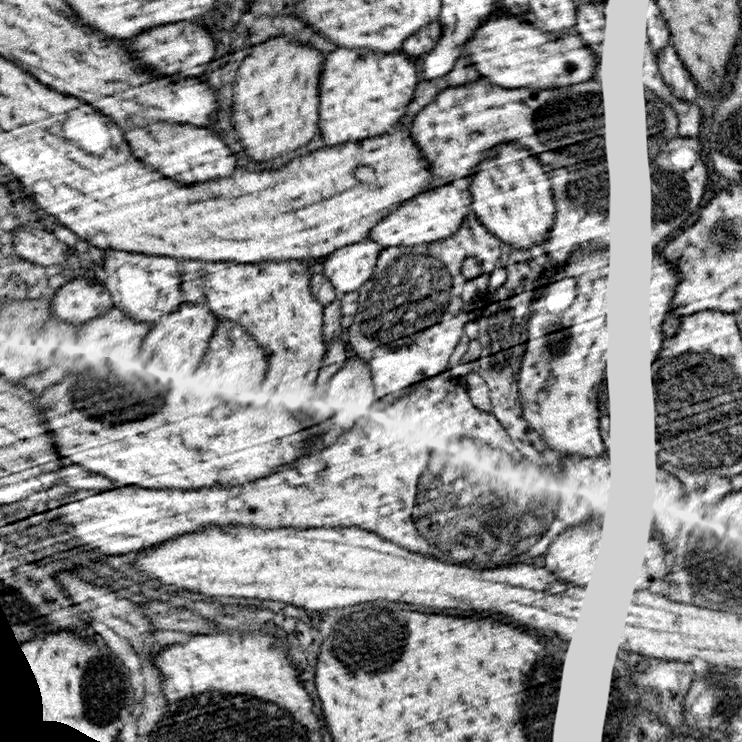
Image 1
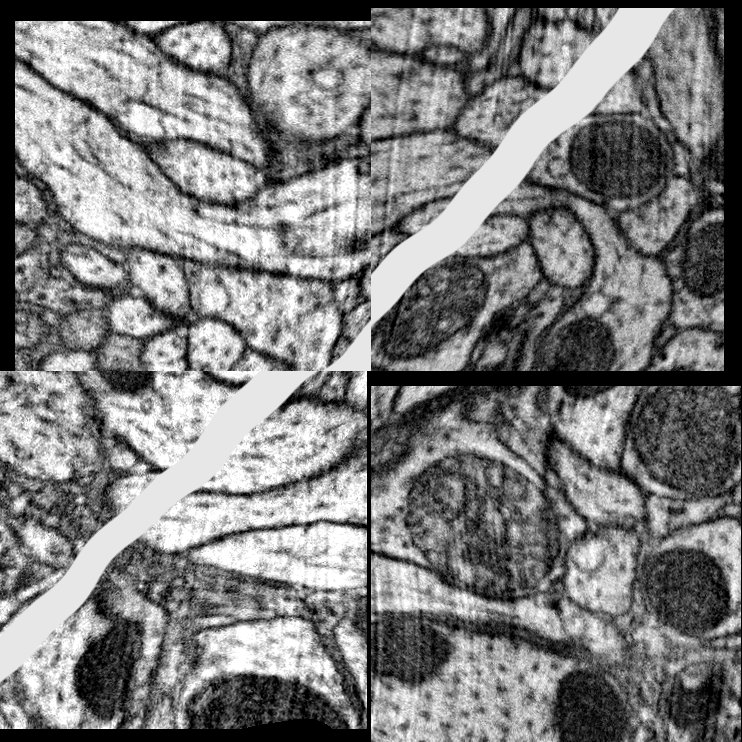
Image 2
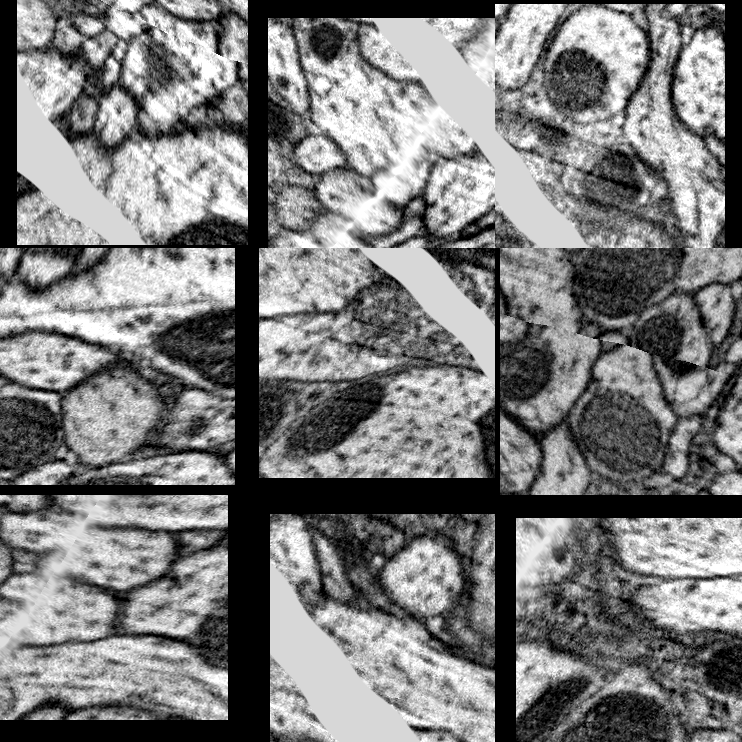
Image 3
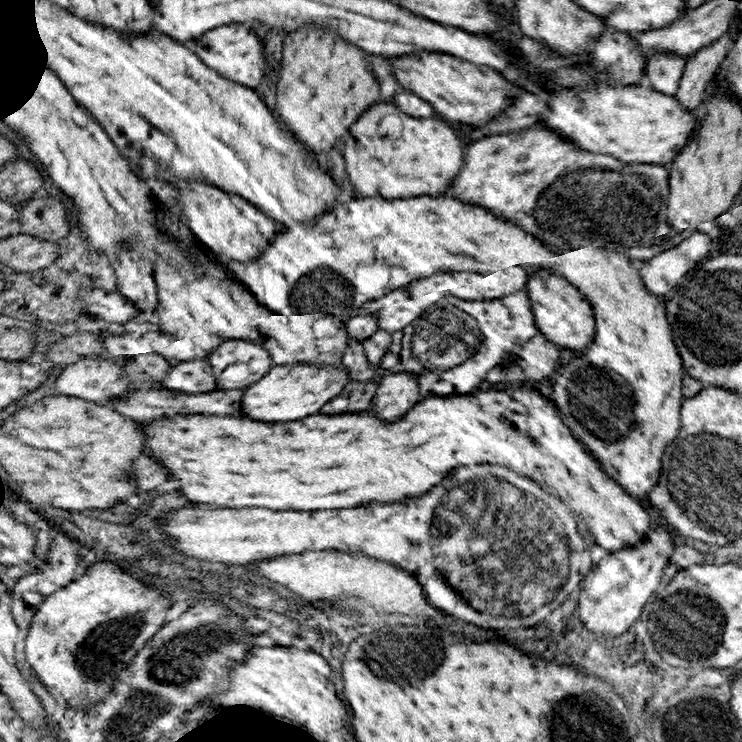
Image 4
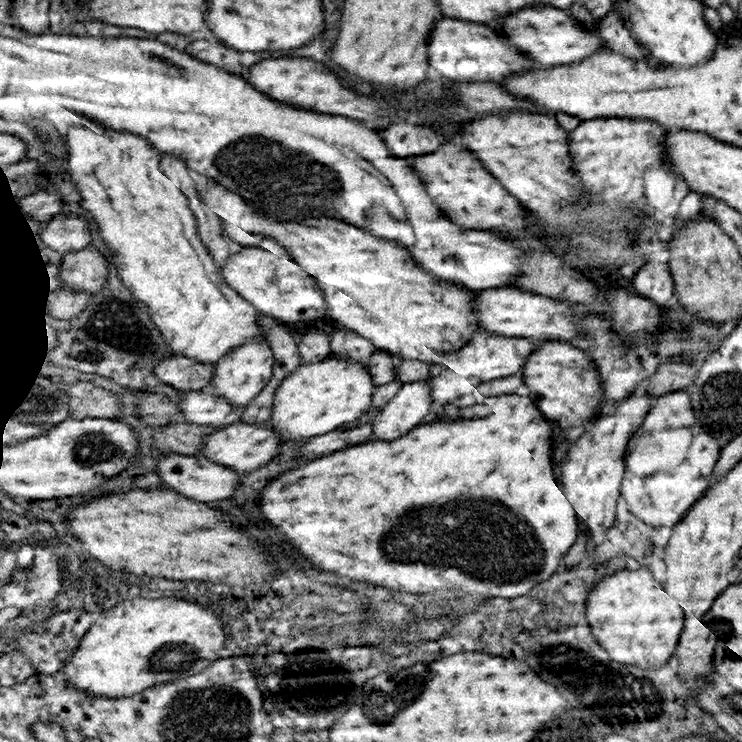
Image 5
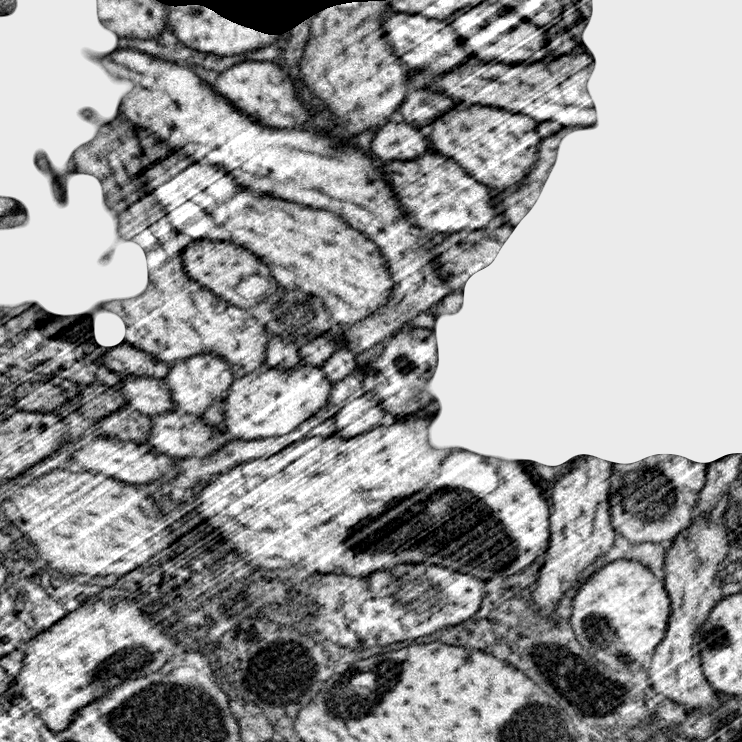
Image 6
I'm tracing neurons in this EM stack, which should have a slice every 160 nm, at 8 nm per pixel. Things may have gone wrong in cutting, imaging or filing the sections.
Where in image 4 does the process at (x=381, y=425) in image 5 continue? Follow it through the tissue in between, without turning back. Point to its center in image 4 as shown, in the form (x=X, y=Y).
(x=396, y=394)

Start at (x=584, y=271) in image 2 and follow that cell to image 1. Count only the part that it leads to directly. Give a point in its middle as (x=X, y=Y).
(x=511, y=197)

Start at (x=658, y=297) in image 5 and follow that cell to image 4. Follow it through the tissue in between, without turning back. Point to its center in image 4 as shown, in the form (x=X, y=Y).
(x=660, y=274)

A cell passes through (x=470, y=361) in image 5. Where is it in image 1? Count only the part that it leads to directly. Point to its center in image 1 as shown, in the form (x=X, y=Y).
(x=408, y=317)

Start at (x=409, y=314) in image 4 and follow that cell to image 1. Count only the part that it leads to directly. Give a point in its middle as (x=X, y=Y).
(x=347, y=270)

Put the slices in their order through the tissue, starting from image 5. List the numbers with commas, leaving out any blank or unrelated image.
5, 6, 3, 4, 2, 1

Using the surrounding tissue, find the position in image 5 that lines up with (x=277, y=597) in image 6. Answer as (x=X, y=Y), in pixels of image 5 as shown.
(x=301, y=606)

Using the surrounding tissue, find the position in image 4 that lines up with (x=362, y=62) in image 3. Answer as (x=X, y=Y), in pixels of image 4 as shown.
(x=203, y=238)

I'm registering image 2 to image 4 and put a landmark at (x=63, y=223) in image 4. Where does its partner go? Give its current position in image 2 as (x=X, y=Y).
(x=57, y=202)

